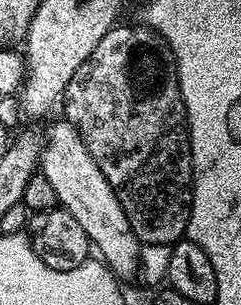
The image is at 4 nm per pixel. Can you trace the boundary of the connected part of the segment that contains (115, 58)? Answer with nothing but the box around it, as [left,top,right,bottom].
[61,24,193,248]

